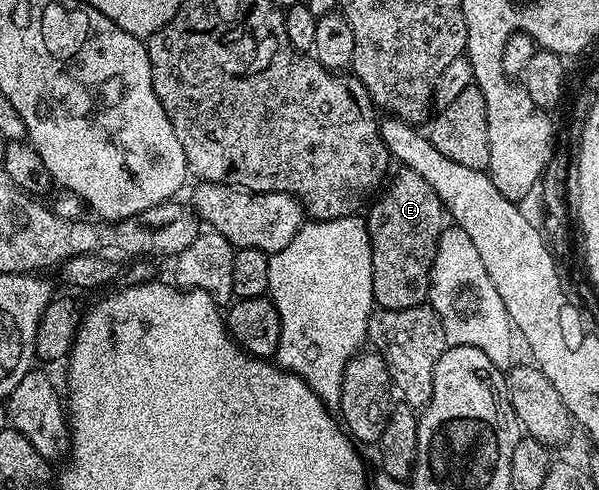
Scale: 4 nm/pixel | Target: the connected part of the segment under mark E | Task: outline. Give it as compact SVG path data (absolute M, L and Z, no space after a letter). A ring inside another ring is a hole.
M400 167L396 171L365 216L370 236L375 303L384 310L400 310L426 301L430 293L431 262L445 228L445 211L437 192L415 170Z

